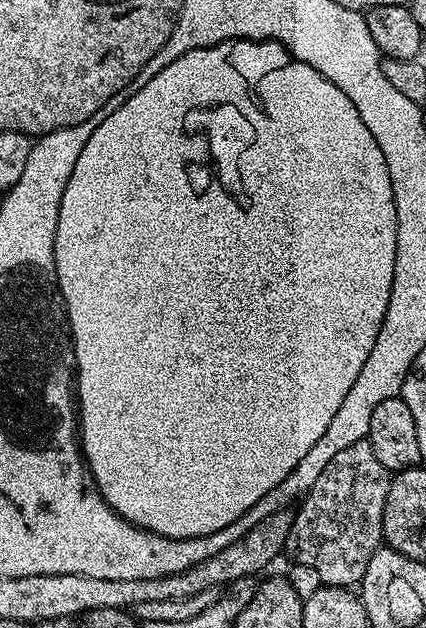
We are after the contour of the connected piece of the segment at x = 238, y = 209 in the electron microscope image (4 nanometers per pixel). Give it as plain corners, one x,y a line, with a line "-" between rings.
227,39
224,43
212,47
202,47
184,55
177,55
164,62
161,73
143,79
123,101
116,111
108,110
95,123
89,141
85,141
85,149
81,149
81,157
77,157
77,165
73,165
73,173
69,173
69,185
65,185
65,193
61,197
61,213
57,217
55,281
67,312
67,325
75,352
76,373
73,386
77,392
81,450
90,478
99,494
124,521
142,531
163,535
166,539
204,539
207,535
233,525
237,517
253,509
253,505
257,505
257,501
261,501
265,493
277,489
277,485
281,485
281,481
285,481
285,477
289,477
289,473
293,473
293,469
301,465
301,457
305,457
305,453
309,453
309,449
317,445
317,440
325,434
325,429
329,429
329,421
333,421
341,401
345,401
345,393
353,389
353,381
357,381
357,373
361,373
361,365
365,365
369,352
377,341
377,333
381,333
385,309
389,309
389,293
393,289
393,265
397,257
397,205
393,197
389,165
385,165
385,153
381,153
373,133
369,133
369,125
365,125
357,109
353,109
353,101
349,101
349,97
345,97
345,93
341,93
341,89
337,89
333,81
321,77
321,73
317,73
313,65
291,58
286,47
282,47
280,43
269,39

